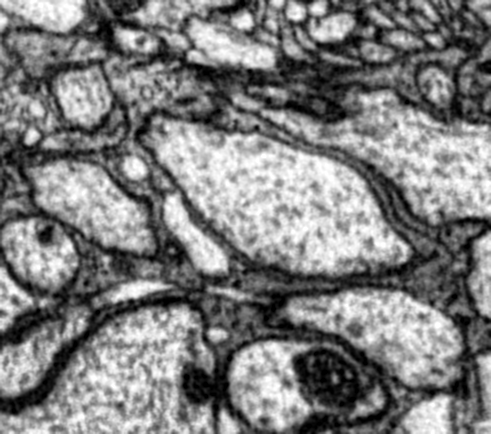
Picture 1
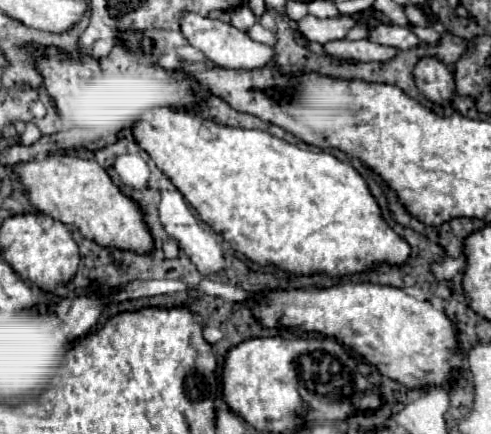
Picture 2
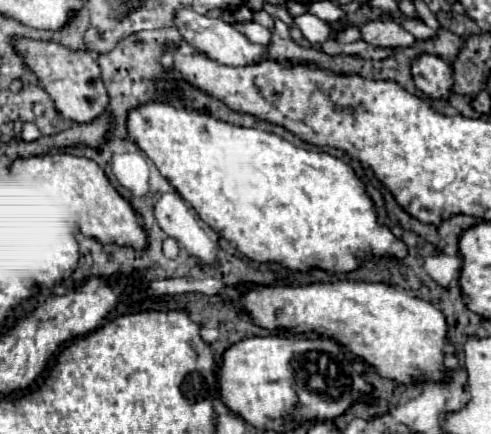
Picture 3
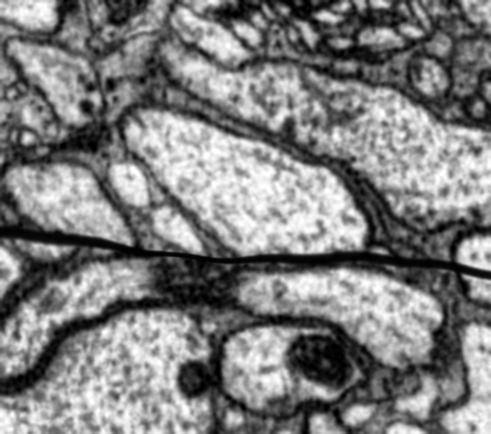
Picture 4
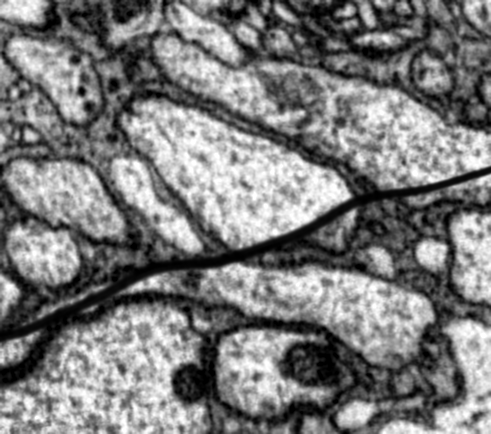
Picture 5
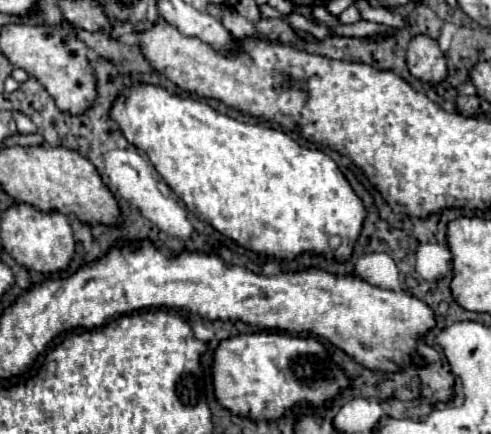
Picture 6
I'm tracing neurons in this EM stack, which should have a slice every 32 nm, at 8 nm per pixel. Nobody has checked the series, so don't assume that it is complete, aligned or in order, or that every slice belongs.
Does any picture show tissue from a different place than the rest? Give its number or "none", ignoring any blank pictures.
none

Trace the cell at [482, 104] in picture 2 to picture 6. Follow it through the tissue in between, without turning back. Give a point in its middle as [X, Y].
[468, 105]

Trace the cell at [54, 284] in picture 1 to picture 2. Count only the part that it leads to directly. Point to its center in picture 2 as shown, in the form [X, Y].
[38, 248]

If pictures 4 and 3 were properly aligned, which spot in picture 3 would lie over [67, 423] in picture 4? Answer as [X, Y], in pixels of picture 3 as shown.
[66, 428]

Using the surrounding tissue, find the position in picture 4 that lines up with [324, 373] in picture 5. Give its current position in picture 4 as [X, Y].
[328, 366]

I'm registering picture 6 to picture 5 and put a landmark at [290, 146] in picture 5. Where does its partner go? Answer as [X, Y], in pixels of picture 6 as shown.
[286, 135]

